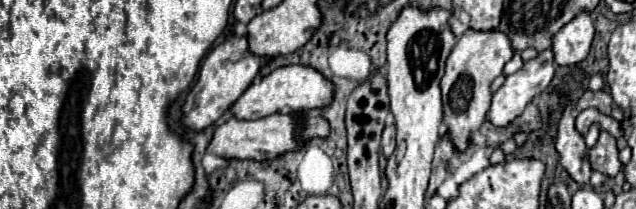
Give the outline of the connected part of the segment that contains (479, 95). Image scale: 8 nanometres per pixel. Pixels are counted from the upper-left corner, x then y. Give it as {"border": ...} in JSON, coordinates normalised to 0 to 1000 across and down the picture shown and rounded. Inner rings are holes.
{"border":[[[733,144],[701,287],[701,354],[695,373],[695,488],[698,488],[698,584],[704,641],[720,718],[730,718],[742,641],[758,603],[770,526],[770,402],[789,354],[792,306],[808,268],[802,191],[783,144]]]}

